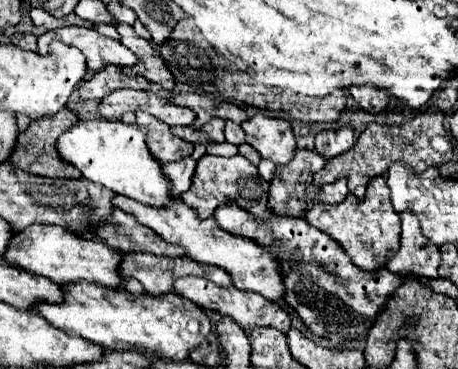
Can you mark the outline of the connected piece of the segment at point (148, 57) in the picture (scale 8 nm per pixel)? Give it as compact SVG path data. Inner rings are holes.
M117 24L117 30L121 34L121 44L125 44L131 52L137 52L139 62L133 68L123 68L123 74L131 72L131 76L145 76L149 82L159 84L163 90L173 90L175 80L169 72L165 60L159 54L157 46L151 46L151 42L139 38L131 26Z

